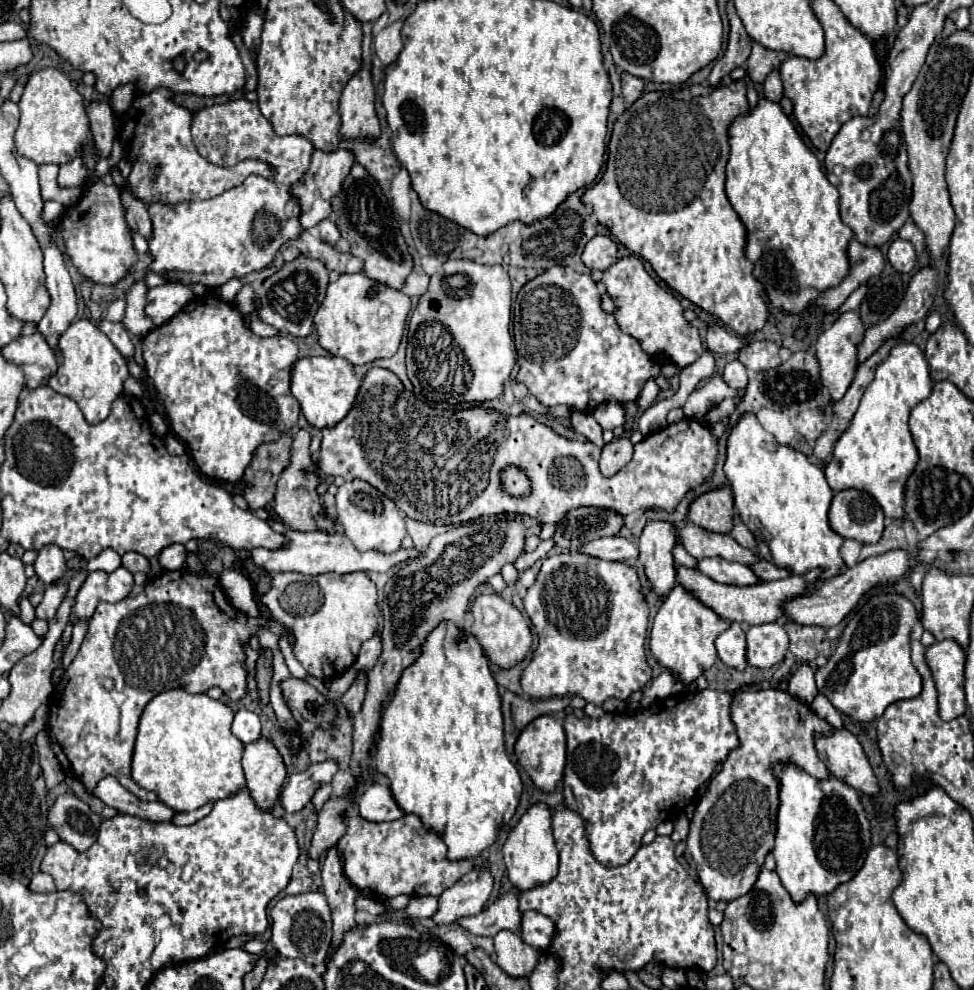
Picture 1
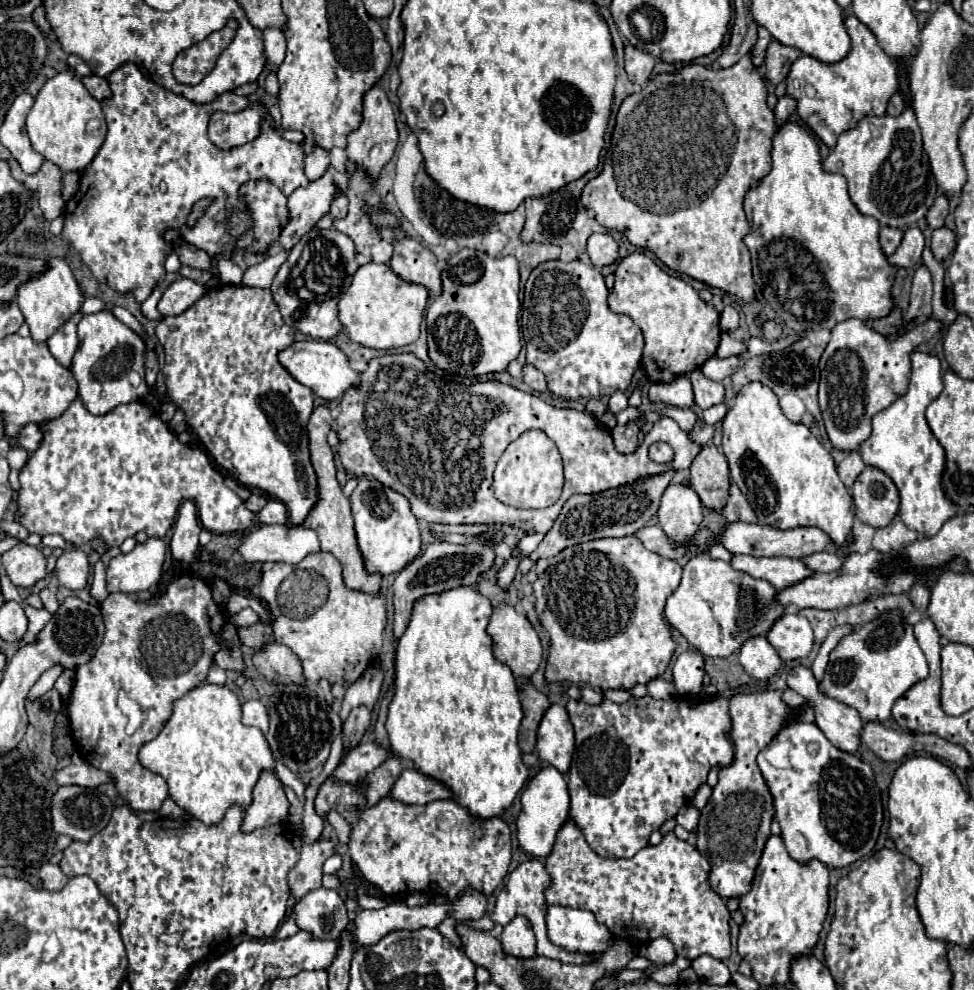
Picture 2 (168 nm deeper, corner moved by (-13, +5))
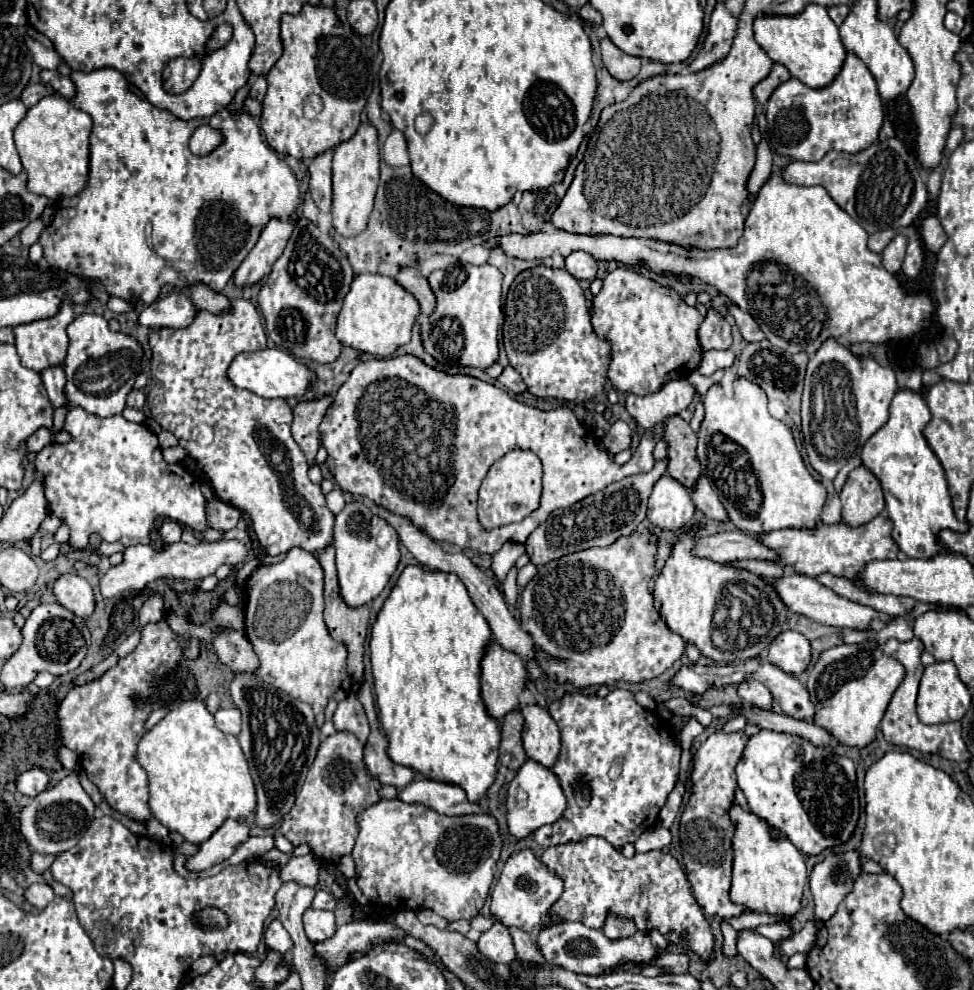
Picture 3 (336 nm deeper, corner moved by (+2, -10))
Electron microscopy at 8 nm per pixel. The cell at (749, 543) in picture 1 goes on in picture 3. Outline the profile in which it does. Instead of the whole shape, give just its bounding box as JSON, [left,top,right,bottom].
[691,476,729,522]

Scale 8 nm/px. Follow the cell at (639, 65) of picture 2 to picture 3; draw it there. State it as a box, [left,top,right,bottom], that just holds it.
[601,38,643,82]

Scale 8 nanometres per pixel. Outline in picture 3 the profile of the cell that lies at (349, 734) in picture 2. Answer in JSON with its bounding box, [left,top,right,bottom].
[279,732,381,862]

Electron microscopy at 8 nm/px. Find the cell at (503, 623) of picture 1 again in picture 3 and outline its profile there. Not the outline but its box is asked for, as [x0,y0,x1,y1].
[481,640,527,720]

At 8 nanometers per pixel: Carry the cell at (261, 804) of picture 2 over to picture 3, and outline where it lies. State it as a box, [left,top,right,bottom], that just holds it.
[187,822,251,870]

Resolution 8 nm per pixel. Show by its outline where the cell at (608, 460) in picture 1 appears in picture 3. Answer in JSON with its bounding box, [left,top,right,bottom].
[603,420,631,456]

